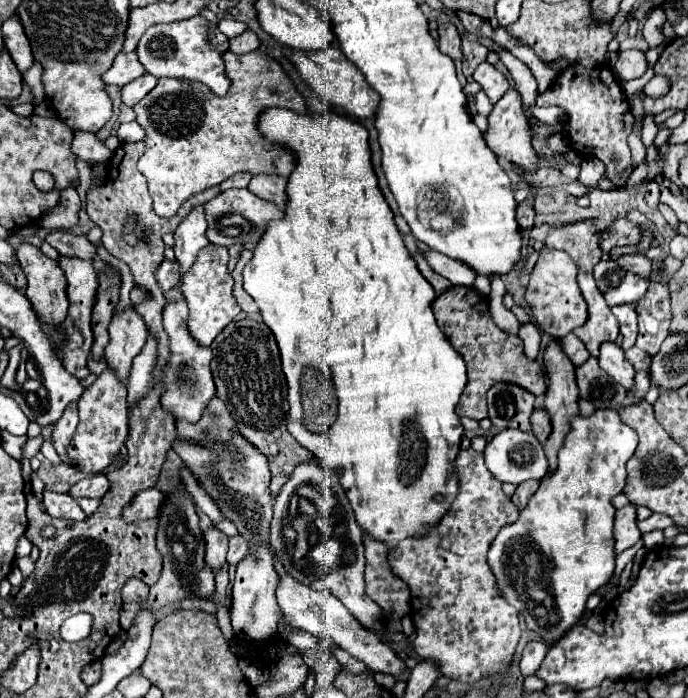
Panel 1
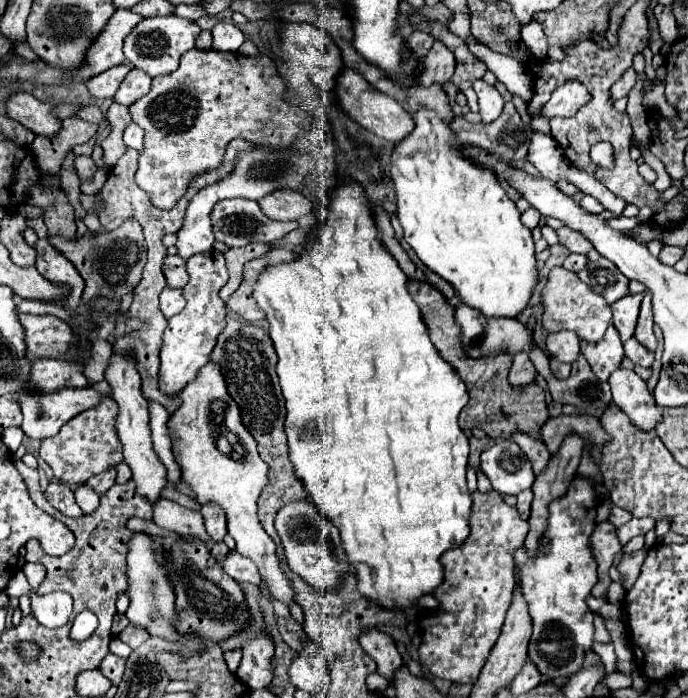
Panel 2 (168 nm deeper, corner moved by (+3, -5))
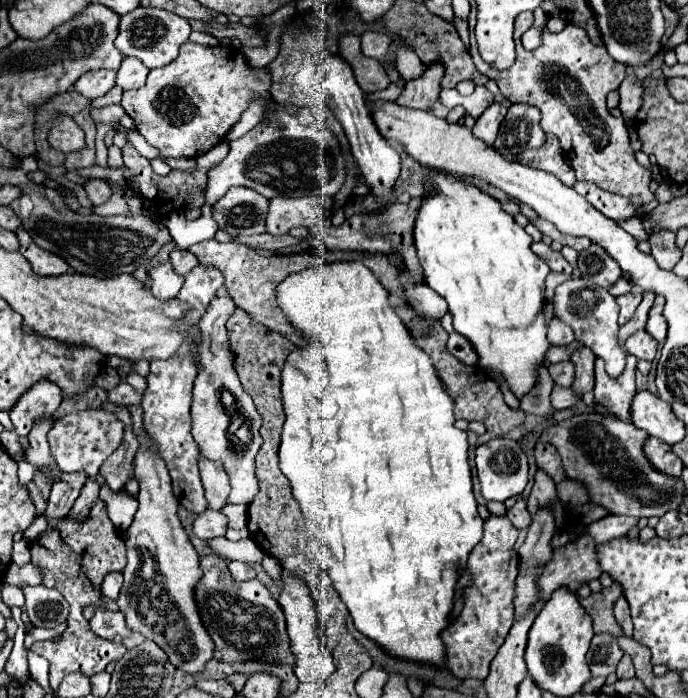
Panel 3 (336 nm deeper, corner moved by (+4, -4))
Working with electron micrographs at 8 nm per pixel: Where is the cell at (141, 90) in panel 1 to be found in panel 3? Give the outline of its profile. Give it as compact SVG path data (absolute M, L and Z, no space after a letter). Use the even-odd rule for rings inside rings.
M123 58L121 62L121 68L117 72L117 86L121 86L123 90L131 90L131 88L141 88L145 86L145 80L147 80L147 74L149 74L149 68L137 60L137 58Z

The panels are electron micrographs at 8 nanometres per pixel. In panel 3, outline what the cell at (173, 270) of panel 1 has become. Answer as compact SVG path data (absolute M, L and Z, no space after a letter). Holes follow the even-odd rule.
M175 248L175 250L169 254L169 260L171 260L175 272L181 274L181 276L185 276L187 272L191 272L191 270L199 264L199 260L197 260L193 254L189 254L187 250L181 250L181 248Z

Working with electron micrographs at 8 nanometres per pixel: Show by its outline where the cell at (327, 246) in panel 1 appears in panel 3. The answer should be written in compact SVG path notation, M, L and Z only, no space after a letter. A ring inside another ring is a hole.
M337 262L321 268L303 270L299 274L291 274L277 286L277 298L289 322L301 330L307 342L305 348L297 348L289 356L281 372L281 380L283 380L281 390L283 390L287 420L283 424L283 434L281 434L279 468L289 478L293 498L299 502L309 544L315 546L317 560L321 562L321 566L329 570L331 584L335 592L341 596L341 600L345 602L353 618L353 624L361 634L365 634L385 654L393 658L409 660L417 664L429 664L435 668L447 668L447 656L445 656L445 644L441 640L441 632L451 622L453 594L461 570L465 570L471 550L481 542L483 536L483 520L477 512L477 502L473 498L471 468L467 460L467 434L455 428L453 400L451 396L447 396L445 388L441 386L441 380L437 378L437 372L431 364L431 356L425 354L419 346L415 346L407 328L403 326L395 310L389 306L387 300L389 292L377 282L375 274L361 262L343 262L343 264Z

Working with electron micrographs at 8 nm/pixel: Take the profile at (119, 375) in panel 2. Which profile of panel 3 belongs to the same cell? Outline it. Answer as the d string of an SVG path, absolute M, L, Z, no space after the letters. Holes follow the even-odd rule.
M129 406L133 418L133 430L141 448L135 456L135 478L141 486L139 510L133 524L127 530L127 566L123 570L125 582L121 586L117 604L125 612L127 626L141 632L145 638L157 642L169 656L171 664L185 674L201 674L205 664L213 658L213 640L201 624L197 604L193 600L193 588L201 580L199 554L191 544L181 520L177 516L177 500L171 492L171 476L157 458L155 448L145 438L141 422L141 406Z

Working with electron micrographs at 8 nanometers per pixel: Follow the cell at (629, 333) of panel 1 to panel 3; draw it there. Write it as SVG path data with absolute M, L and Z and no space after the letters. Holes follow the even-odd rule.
M635 286L629 294L623 294L623 296L617 296L617 304L621 308L621 314L619 314L619 324L623 326L637 310L637 306L641 304L641 298L643 298L643 292Z

